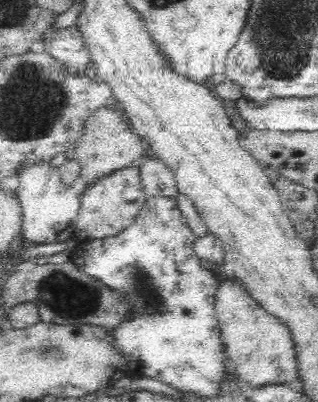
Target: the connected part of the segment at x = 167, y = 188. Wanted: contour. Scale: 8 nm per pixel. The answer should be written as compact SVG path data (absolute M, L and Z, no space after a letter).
M159 158L140 159L137 166L140 170L140 182L148 197L166 195L173 198L178 193L170 169Z

